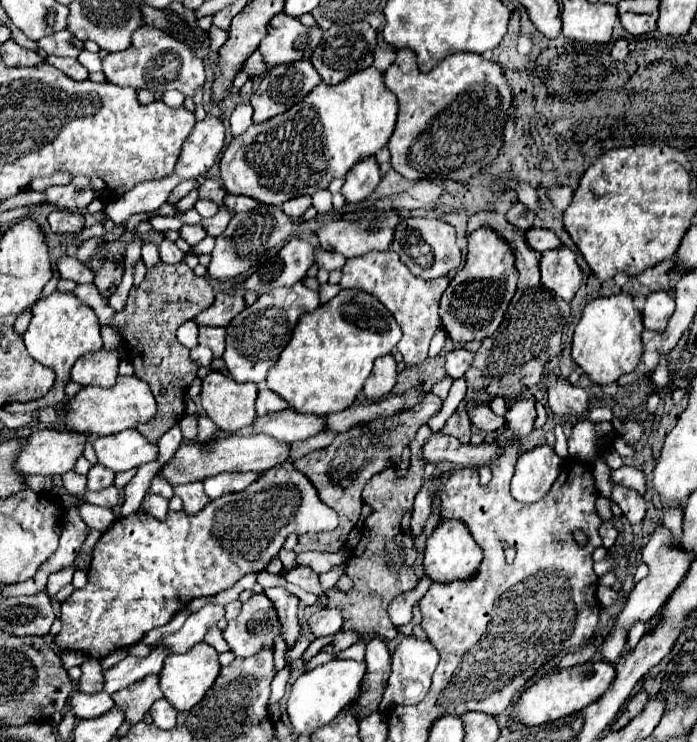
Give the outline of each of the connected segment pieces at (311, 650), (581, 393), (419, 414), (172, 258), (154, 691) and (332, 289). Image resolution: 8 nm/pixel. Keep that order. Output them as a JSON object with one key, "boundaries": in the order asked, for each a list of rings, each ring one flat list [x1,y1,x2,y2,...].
{"boundaries":[[[334,635,326,636,323,638,316,638,304,651,303,655,301,656,301,659,306,662,309,661,312,657,314,657,317,653,319,653,324,646,330,644,333,639]],[[548,372,548,404,550,404,550,410,556,416,572,422,572,420,580,420,586,414,586,410,588,410,588,394,586,394,584,388,572,386,570,382,566,382,566,380,558,378,558,376,554,376,552,372]],[[428,392,422,396,422,400,416,406,404,410,404,412,408,412,410,418,394,418,394,422,390,418,384,418,384,420,376,418,370,422,356,424,348,432,342,432,342,436,336,436,330,446,326,446,322,450,314,450,314,452,306,454,304,458,298,458,294,462,294,468,304,472,314,482,322,502,338,512,340,524,334,532,322,532,322,534,314,534,314,536,310,536,310,534,298,536,298,544,296,544,294,552,296,554,310,552,310,550,334,552,334,550,342,548,346,544,350,530,356,526,356,522,360,518,362,490,364,490,366,482,374,474,386,470,388,466,398,466,402,462,402,452,410,446,418,428,422,424,428,424,428,420,440,408,442,408,442,400,438,396,434,396,432,392]],[[164,240,158,250,160,250,160,258,164,264,178,264,184,260,184,252,170,240]],[[150,674,142,680,138,680,136,684,132,684,130,688,124,688,122,692,114,694,114,702,118,706,126,708,126,720,130,724,142,722,144,714,160,698,164,698,164,694,160,690,160,682,158,682,156,674]],[[325,283,320,286,319,288,319,296,320,296,320,303,325,304,334,298,339,292,341,288,339,285,332,285,330,283]]]}

